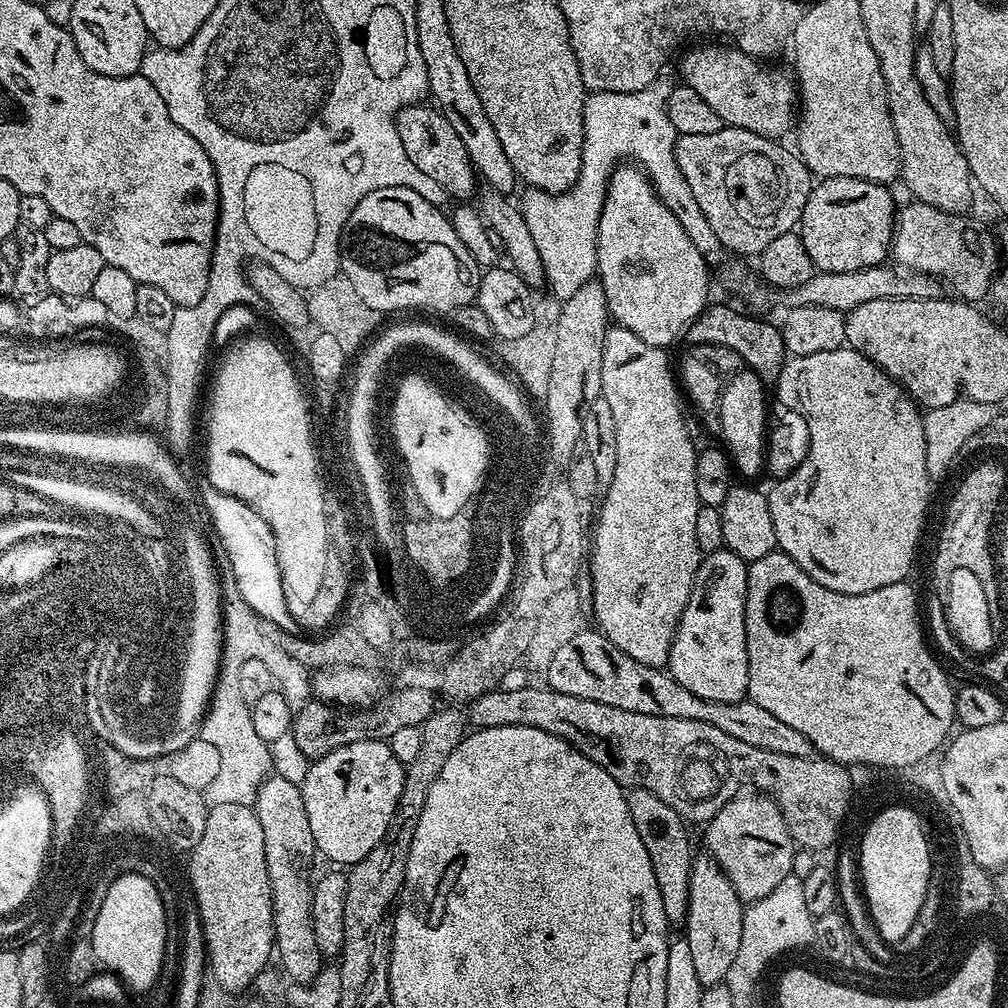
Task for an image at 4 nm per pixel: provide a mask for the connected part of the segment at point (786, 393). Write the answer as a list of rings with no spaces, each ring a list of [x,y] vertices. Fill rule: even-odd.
[[[847,346],[838,350],[822,350],[822,354],[792,356],[784,361],[784,369],[774,386],[776,396],[788,410],[804,416],[809,426],[808,456],[793,473],[777,479],[772,489],[767,489],[770,518],[774,518],[774,534],[779,551],[787,554],[814,582],[842,594],[866,594],[870,590],[882,590],[882,586],[903,584],[909,579],[908,571],[916,560],[916,547],[920,544],[920,531],[924,528],[924,515],[928,512],[928,487],[926,474],[926,438],[924,417],[915,400],[900,387],[893,377],[886,375],[870,358]]]

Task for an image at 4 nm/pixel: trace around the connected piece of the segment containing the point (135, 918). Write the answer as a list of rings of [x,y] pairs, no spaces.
[[[125,871],[113,879],[90,933],[95,959],[126,988],[148,988],[160,977],[167,946],[167,914],[161,889],[139,873]]]

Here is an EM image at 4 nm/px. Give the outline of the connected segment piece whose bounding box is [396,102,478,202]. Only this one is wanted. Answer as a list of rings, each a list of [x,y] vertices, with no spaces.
[[[427,103],[407,104],[396,116],[398,138],[402,138],[402,150],[406,150],[408,160],[414,162],[418,172],[434,178],[438,186],[449,197],[457,196],[460,202],[467,201],[468,195],[475,193],[478,188],[478,175],[473,167],[470,156],[458,132],[450,126],[450,122],[436,106],[427,108]]]

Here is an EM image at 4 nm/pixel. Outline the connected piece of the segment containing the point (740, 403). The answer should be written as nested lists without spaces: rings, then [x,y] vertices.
[[[741,370],[729,378],[720,393],[720,430],[722,441],[737,473],[741,477],[752,478],[765,471],[766,431],[764,423],[768,420],[768,404],[764,401],[766,385],[754,373]]]

